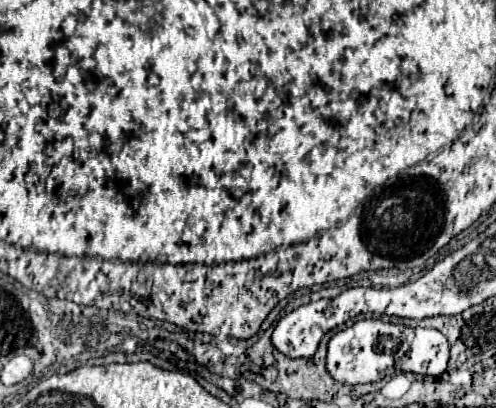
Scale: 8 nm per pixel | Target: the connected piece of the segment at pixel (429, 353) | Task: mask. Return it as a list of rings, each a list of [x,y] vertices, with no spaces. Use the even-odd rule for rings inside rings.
[[[366,319],[356,321],[352,327],[344,331],[338,331],[328,341],[326,369],[332,375],[332,379],[344,385],[374,383],[398,371],[440,377],[446,371],[448,357],[450,357],[448,341],[436,329],[406,327],[400,323],[386,323],[380,319]]]

